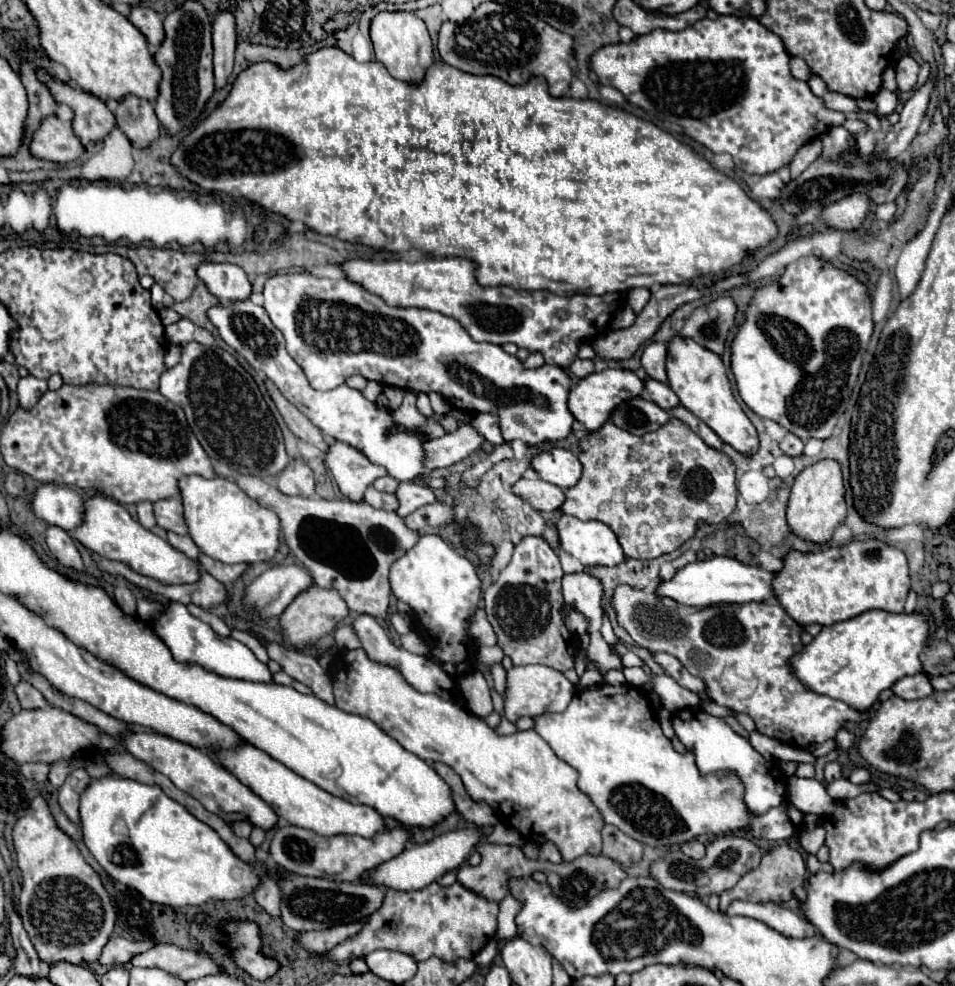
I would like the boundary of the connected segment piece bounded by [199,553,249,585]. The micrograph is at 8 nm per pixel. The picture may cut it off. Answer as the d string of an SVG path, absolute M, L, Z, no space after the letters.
M199 555L199 563L217 579L217 581L221 581L221 583L225 583L225 585L233 585L245 571L247 571L247 567L249 565L245 565L245 563L235 563L235 565L227 565L227 563L221 563L221 561L217 561L217 559L211 559L211 557L207 557L207 555Z

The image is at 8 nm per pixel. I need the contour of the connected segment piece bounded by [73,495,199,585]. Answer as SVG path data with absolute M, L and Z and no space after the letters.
M85 495L83 523L73 531L73 537L79 543L83 543L89 551L93 551L105 559L127 563L133 571L153 577L161 583L169 583L169 585L195 583L199 579L197 561L189 559L181 551L173 549L167 541L163 541L155 533L143 529L139 525L139 521L135 521L121 503L117 503L105 495L89 495L89 497Z

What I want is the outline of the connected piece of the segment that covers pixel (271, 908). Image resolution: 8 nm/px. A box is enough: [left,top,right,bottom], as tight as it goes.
[253,875,281,915]

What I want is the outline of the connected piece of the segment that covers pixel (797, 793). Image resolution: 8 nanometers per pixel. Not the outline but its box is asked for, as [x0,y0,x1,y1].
[787,775,835,817]

